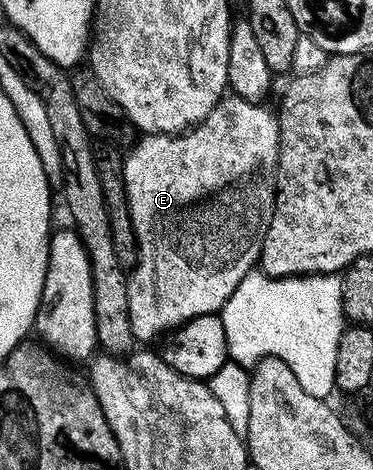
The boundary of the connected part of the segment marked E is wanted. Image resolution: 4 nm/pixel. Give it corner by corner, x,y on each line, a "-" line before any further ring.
236,95
222,97
216,107
206,117
184,133
151,133
141,135
128,146
124,154
121,174
125,180
125,198
131,215
133,230
137,236
135,264
128,274
127,307
131,319
131,331
138,342
153,341
157,336
168,334
180,329
197,316
220,314
221,309
231,299
235,287
243,283
248,273
254,272
255,266
261,260
263,239
267,235
267,227
273,218
273,204
277,198
277,160
279,159
279,123
277,113
268,109
268,104
254,103

